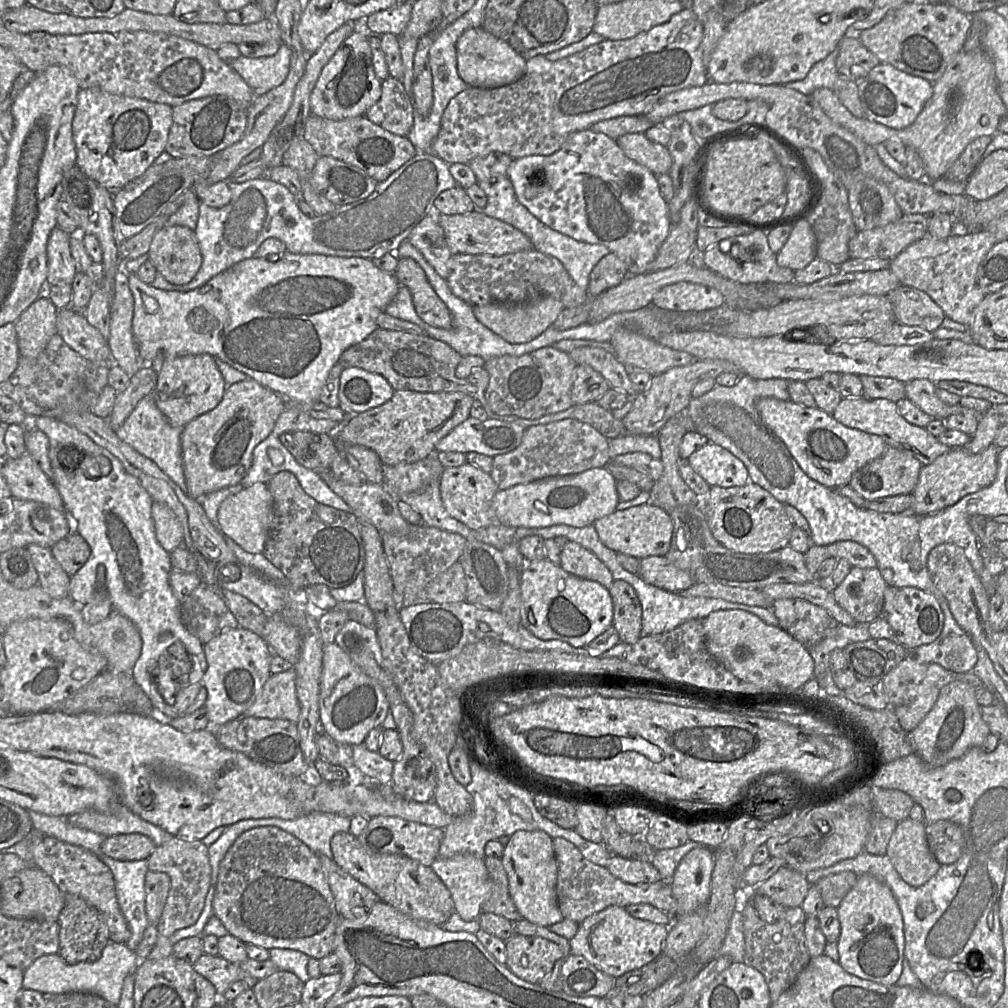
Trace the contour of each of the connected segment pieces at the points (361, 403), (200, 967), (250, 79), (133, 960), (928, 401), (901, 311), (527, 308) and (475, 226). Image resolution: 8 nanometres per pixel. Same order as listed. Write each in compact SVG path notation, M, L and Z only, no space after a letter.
M344 368L340 375L339 407L350 415L363 413L390 400L395 390L381 375L360 368Z
M202 954L192 966L215 987L218 994L223 994L233 982L239 980L251 988L258 981L242 970L239 964L231 963L219 955Z
M282 43L278 51L272 56L250 58L239 55L231 62L231 67L243 78L253 90L254 95L260 95L280 85L287 77L293 54L298 48L291 48L288 44Z
M110 941L99 959L93 962L68 964L57 953L39 957L23 971L22 987L42 993L93 993L117 1005L124 979L130 974L135 974L139 963L140 959L135 950L124 943Z
M916 379L905 383L905 398L918 406L932 419L946 419L950 415L976 417L979 421L984 412L964 408L960 405L948 405L936 395L937 386L927 379Z
M899 285L886 296L892 304L895 322L903 325L918 326L933 333L945 318L932 298L916 288Z
M550 296L523 304L491 303L473 308L474 315L481 324L512 344L527 343L538 337L553 326L564 309L561 301Z
M476 209L460 215L440 215L439 224L443 228L446 244L452 254L504 255L532 249L530 239L512 225L490 217Z

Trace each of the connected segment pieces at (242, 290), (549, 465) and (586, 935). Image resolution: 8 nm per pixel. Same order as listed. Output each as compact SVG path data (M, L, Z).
M286 251L276 261L268 262L263 258L248 258L240 261L212 277L203 286L187 292L165 291L143 283L136 274L128 274L128 285L134 298L132 333L138 354L144 363L155 364L162 358L185 355L209 354L234 369L246 374L262 386L278 393L288 404L319 402L321 390L331 368L339 363L341 354L349 347L358 344L376 331L377 318L385 312L387 305L400 289L395 273L379 269L373 260L360 257L326 256L322 254L294 254Z
M564 419L527 428L521 444L514 450L493 457L490 476L499 491L556 476L579 474L593 468L606 468L610 461L610 442L591 425Z
M610 906L579 923L576 935L570 939L571 955L582 956L605 974L619 978L630 971L643 967L661 955L668 933L669 928L664 925L634 918L624 907Z

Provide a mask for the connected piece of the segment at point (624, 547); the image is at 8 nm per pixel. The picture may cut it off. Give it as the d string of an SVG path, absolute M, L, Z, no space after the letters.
M649 503L614 511L593 523L600 541L610 550L635 557L665 556L670 548L673 523L663 509Z

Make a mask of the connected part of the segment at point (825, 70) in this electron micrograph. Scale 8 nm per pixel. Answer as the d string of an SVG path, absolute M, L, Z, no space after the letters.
M839 45L825 59L814 64L805 78L789 82L785 86L804 95L810 95L818 88L833 89L838 78L836 68L838 53Z

